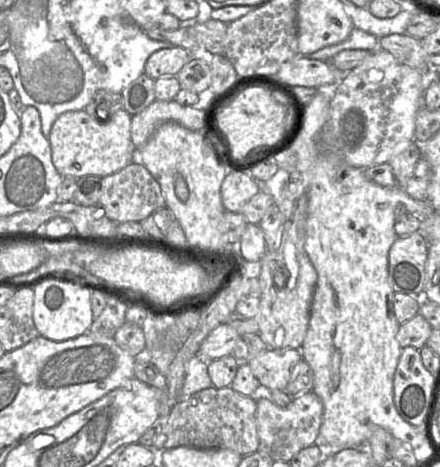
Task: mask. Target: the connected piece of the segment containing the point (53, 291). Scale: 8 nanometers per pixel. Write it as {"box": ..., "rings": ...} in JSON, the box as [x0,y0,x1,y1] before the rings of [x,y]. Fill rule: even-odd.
{"box":[33,280,94,342],"rings":[[[50,280],[39,284],[34,292],[33,320],[39,335],[61,342],[89,332],[94,321],[90,290],[75,284]]]}

